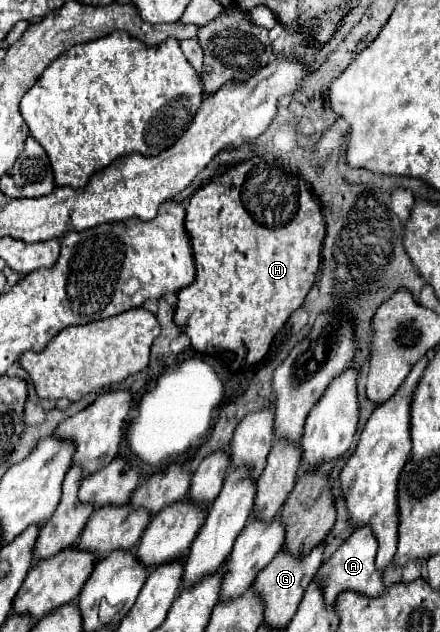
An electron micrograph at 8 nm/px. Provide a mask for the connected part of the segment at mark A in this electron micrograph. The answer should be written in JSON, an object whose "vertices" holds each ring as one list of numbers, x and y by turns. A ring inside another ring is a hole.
{"vertices":[[368,527,356,529,344,541,344,545,326,563,322,563,322,567,318,569,318,573,314,577,314,581,322,589,324,603,332,605,336,601,336,597,344,591,354,591,354,593,360,593,366,597,380,597,384,593,384,585,382,585,382,573,374,567,374,557,376,557,376,539,372,535,372,531]]}

